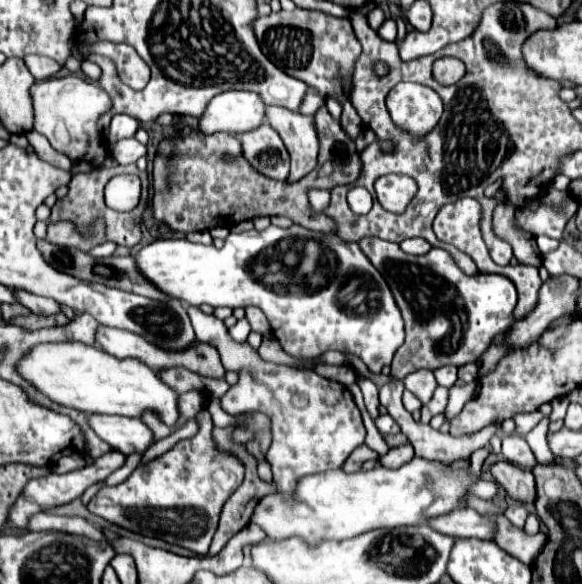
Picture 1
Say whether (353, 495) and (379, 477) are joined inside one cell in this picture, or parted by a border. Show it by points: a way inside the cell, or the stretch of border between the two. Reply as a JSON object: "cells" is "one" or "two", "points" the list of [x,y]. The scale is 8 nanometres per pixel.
{"cells":"one","points":[[377,476]]}

